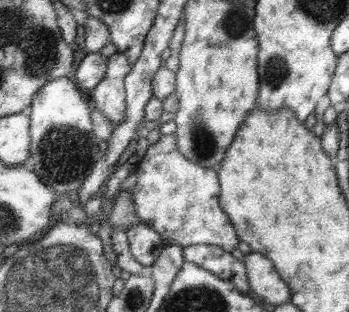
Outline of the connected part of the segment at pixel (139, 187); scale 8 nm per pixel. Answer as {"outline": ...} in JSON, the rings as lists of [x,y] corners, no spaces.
{"outline":[[[175,133],[162,135],[152,144],[150,153],[141,156],[140,162],[137,168],[139,179],[132,193],[142,222],[154,226],[172,245],[185,248],[218,245],[232,252],[238,239],[232,220],[220,205],[221,186],[218,172],[194,163],[194,160],[181,151],[179,137]]]}

